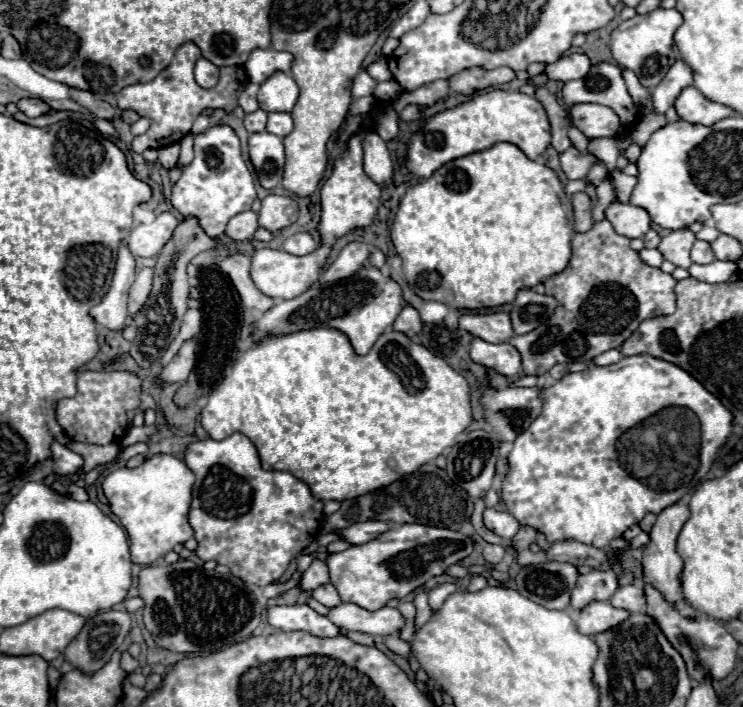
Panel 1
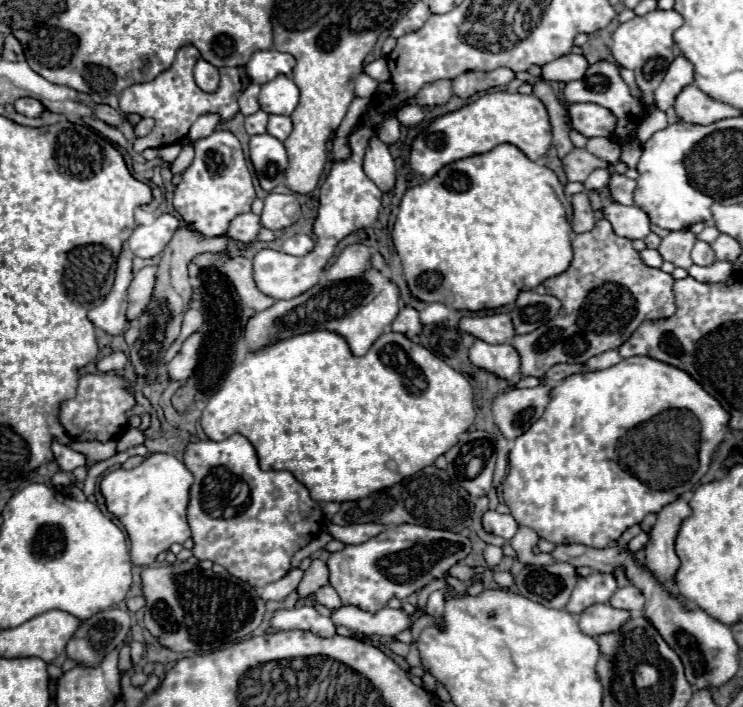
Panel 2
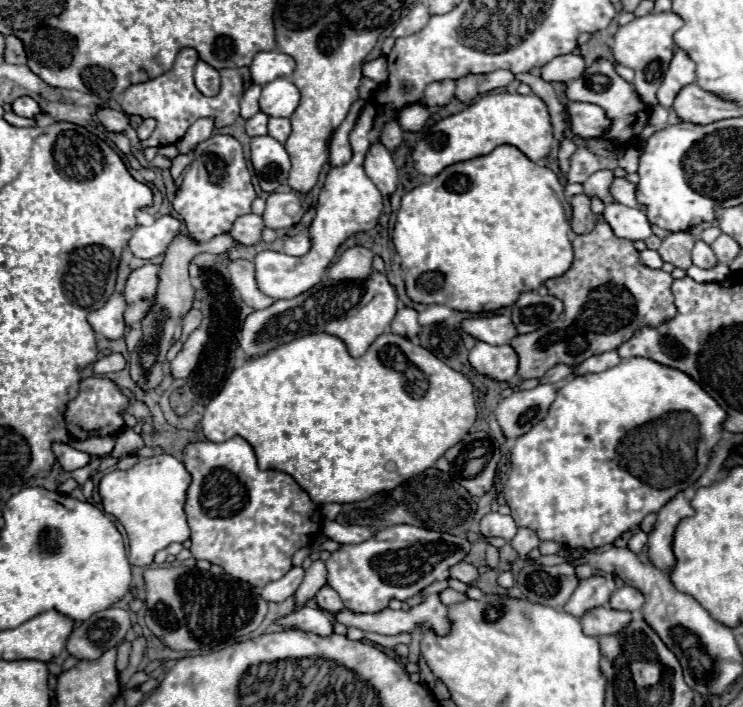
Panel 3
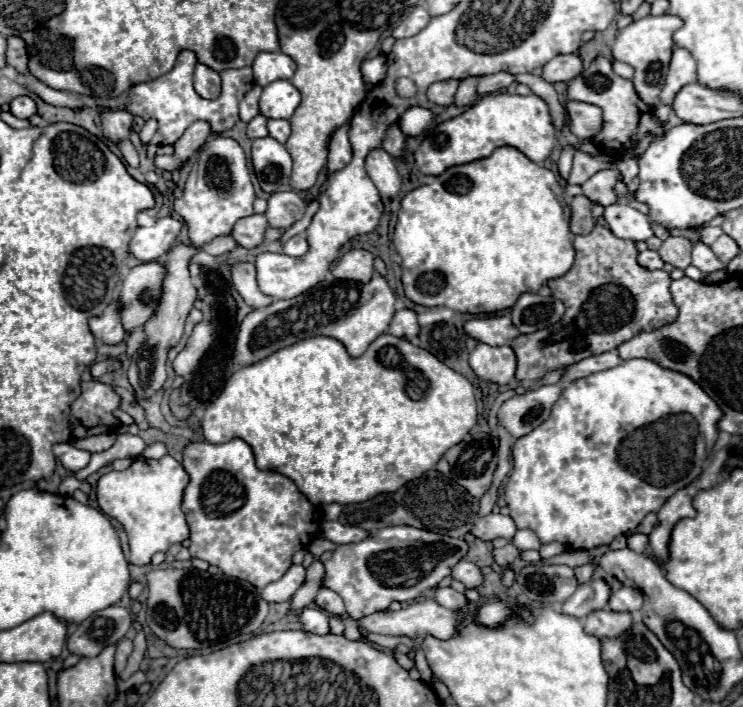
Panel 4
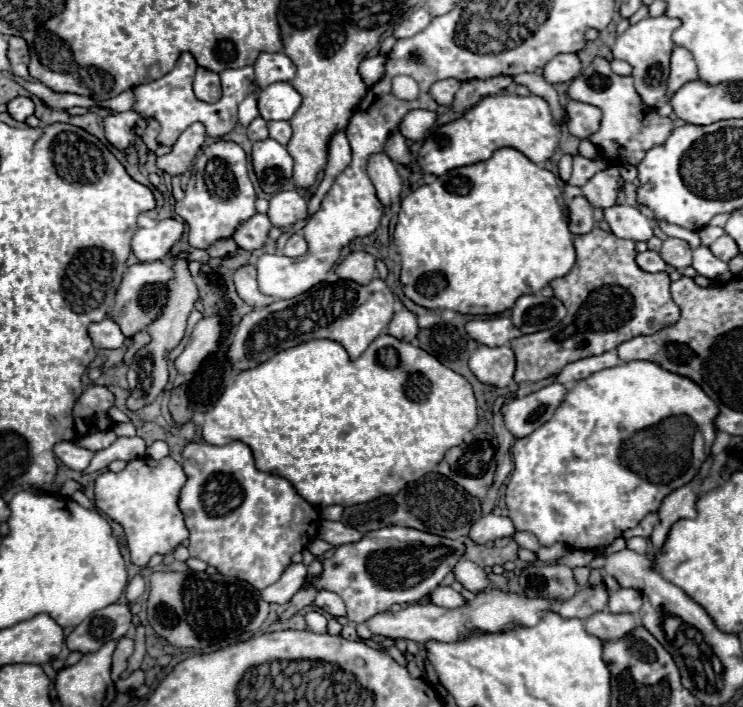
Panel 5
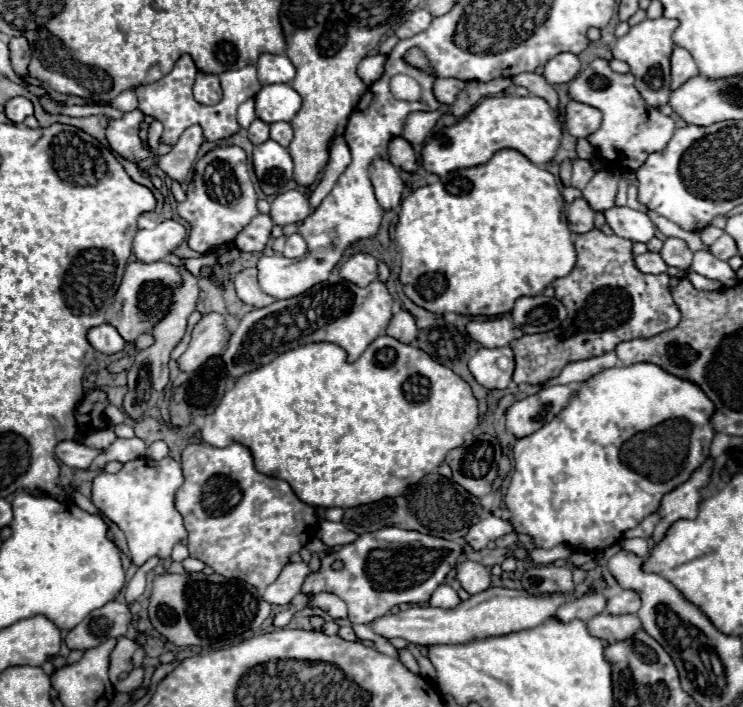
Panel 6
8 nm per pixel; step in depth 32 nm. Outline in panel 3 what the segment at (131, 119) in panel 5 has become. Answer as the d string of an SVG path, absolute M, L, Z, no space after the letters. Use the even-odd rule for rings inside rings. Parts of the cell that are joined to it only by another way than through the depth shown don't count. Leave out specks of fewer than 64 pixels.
M100 108L98 118L104 126L104 132L114 132L114 134L124 134L124 130L130 126L130 116L122 110L112 110L112 108Z

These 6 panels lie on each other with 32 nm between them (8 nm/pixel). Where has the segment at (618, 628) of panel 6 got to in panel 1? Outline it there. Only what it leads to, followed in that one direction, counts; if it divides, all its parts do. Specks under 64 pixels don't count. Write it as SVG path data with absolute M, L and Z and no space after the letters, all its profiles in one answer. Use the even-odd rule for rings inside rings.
M592 602L580 610L576 618L576 626L586 636L596 636L610 628L620 626L630 614L618 608L612 608L610 602Z

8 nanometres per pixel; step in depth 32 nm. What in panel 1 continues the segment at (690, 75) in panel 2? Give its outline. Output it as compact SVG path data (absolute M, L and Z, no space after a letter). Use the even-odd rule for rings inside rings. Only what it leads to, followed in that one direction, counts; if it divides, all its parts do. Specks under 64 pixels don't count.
M678 58L668 74L664 76L664 80L652 90L652 104L654 104L654 110L664 114L676 100L676 96L692 84L692 68L682 60Z

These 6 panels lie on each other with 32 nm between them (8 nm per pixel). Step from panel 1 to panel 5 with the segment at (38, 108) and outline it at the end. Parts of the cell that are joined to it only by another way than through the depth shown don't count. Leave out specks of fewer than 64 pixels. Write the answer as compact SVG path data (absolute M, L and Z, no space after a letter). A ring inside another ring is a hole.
M18 96L14 100L8 102L8 114L18 120L18 122L24 122L28 116L34 114L34 102L26 96Z

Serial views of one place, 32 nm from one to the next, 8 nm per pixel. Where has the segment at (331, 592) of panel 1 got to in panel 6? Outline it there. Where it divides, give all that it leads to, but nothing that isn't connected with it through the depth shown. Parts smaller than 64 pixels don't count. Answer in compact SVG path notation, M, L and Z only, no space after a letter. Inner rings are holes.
M326 592L318 594L316 598L312 598L312 606L322 608L322 610L324 610L324 612L328 612L328 614L330 614L334 620L344 620L344 618L348 616L344 600L340 600L338 596L326 594Z

